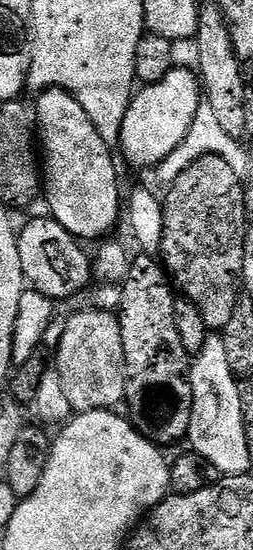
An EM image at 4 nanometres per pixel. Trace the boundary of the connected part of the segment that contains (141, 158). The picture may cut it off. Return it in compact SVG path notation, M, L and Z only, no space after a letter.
M172 67L171 72L165 74L165 78L161 78L161 82L140 87L131 97L131 104L127 107L123 125L117 133L117 140L123 147L124 158L135 168L151 168L154 164L161 163L182 140L188 139L193 122L199 115L201 81L192 69L190 72L187 68L179 67Z

